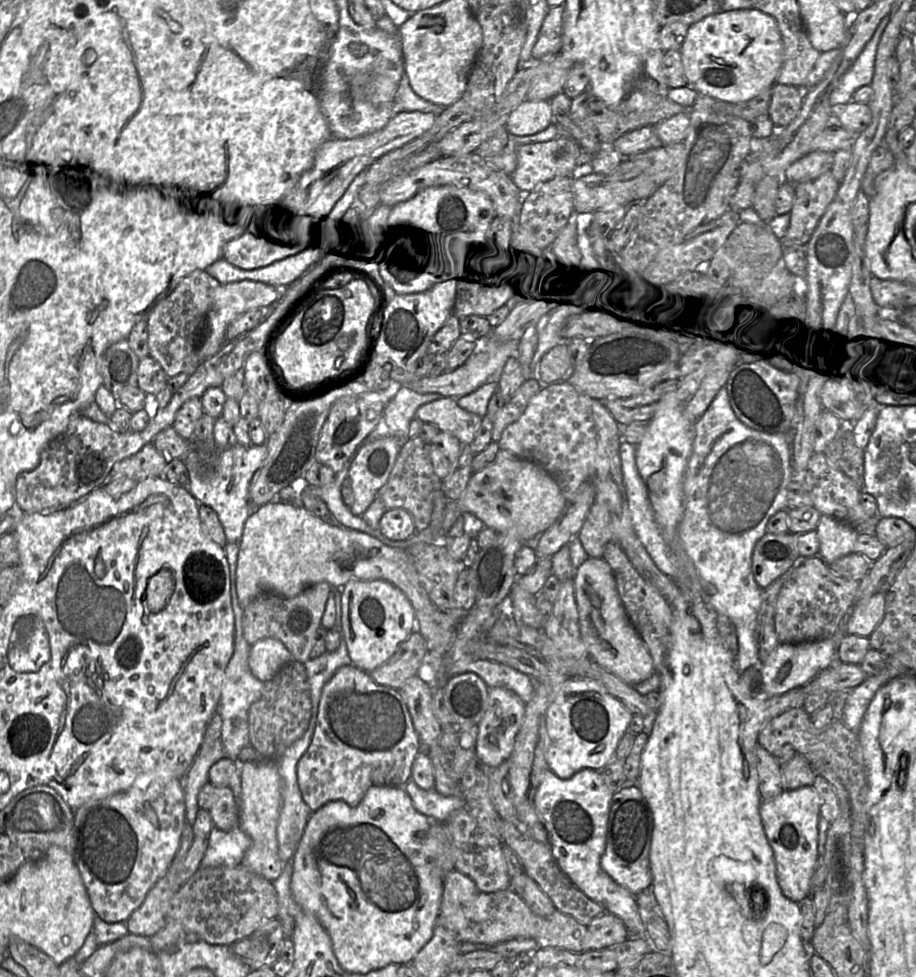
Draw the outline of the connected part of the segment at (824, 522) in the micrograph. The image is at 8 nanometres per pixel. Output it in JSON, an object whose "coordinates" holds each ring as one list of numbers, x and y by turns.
{"coordinates":[[827,514,821,516,816,531,820,541,819,556,829,564,853,553,859,535,859,530,855,527]]}

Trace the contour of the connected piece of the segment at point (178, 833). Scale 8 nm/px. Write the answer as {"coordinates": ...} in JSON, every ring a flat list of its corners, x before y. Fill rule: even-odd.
{"coordinates":[[176,777,156,778,151,782,136,782,134,786,125,791,113,794,103,799,89,801,74,810,75,847,72,856,86,888,91,906,95,914,100,919,108,923,123,923,128,920,130,915,143,903,147,893,153,887,153,885,167,872,174,856,179,849,184,824,185,799,183,782,182,779]]}

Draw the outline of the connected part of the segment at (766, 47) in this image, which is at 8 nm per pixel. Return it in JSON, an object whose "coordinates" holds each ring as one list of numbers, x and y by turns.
{"coordinates":[[757,9,721,10,689,25,680,48,688,86,729,102,745,102,772,87,783,59,783,41,774,17]]}

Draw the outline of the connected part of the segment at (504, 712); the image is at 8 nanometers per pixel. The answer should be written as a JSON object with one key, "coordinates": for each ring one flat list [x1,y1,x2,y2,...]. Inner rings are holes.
{"coordinates":[[491,687,484,715,478,723,479,732,475,755,483,763,495,768,505,762,514,747,516,735,522,725,526,703,512,690,505,687]]}

